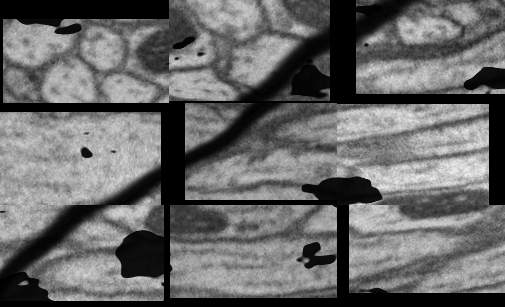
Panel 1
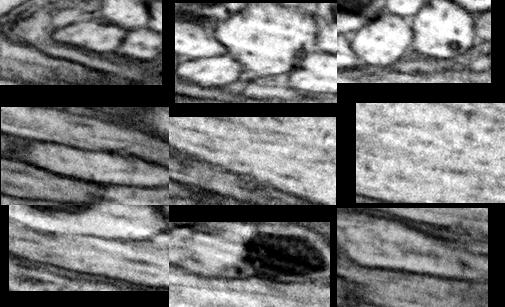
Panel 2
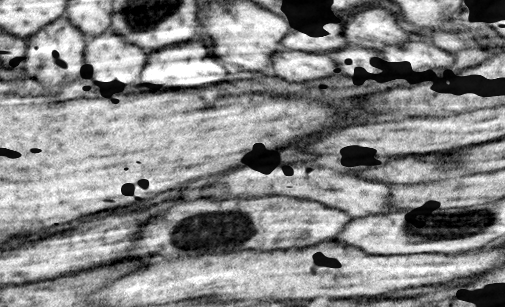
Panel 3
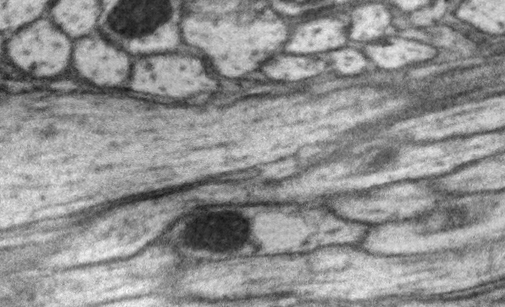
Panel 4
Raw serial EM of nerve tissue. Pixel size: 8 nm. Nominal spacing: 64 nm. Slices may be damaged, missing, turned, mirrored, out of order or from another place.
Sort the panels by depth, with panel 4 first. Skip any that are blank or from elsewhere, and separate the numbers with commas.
4, 2, 3, 1

